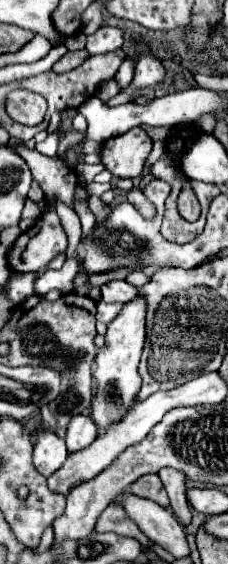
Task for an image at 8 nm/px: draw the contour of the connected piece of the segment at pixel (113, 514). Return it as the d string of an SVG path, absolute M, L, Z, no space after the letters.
M119 501L113 503L113 505L109 505L109 507L101 513L101 517L99 517L97 525L95 525L95 531L97 531L97 533L107 533L107 531L111 531L111 533L117 533L117 535L123 537L135 537L145 548L149 548L153 544L153 542L141 532L139 527L135 525L133 519L129 519L129 515L125 513L125 509L121 507Z

